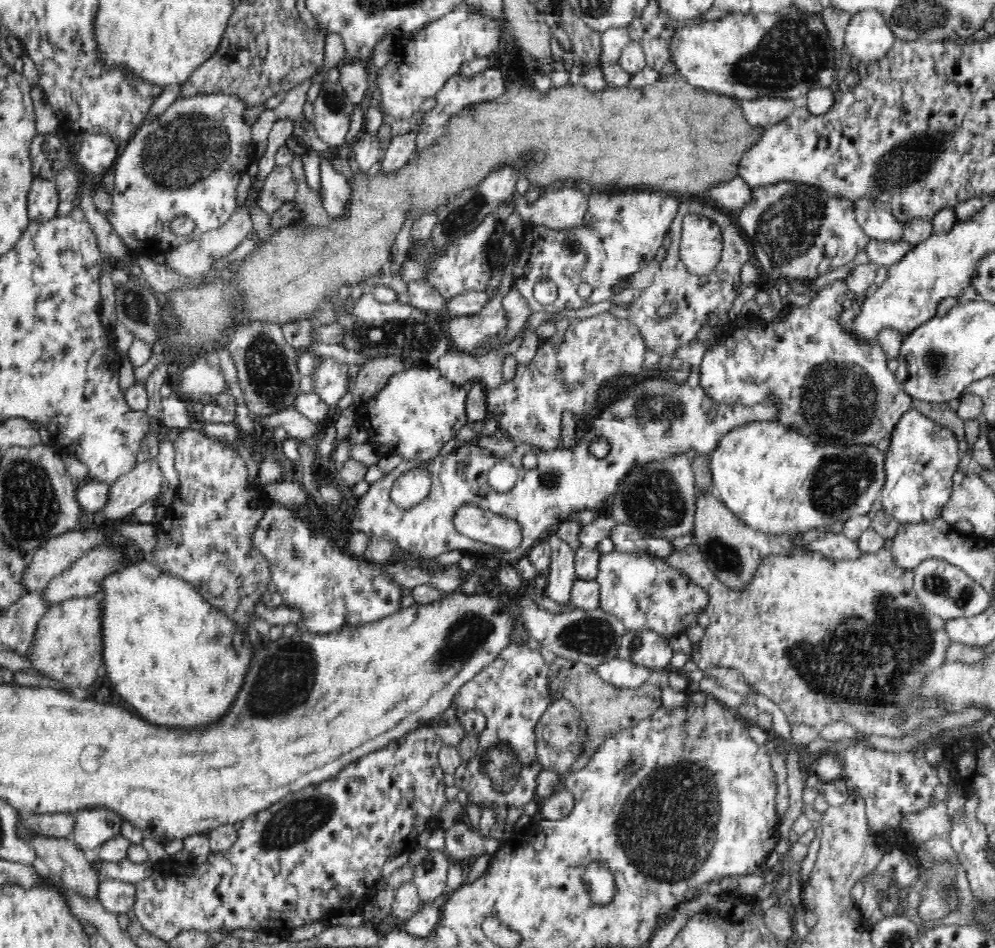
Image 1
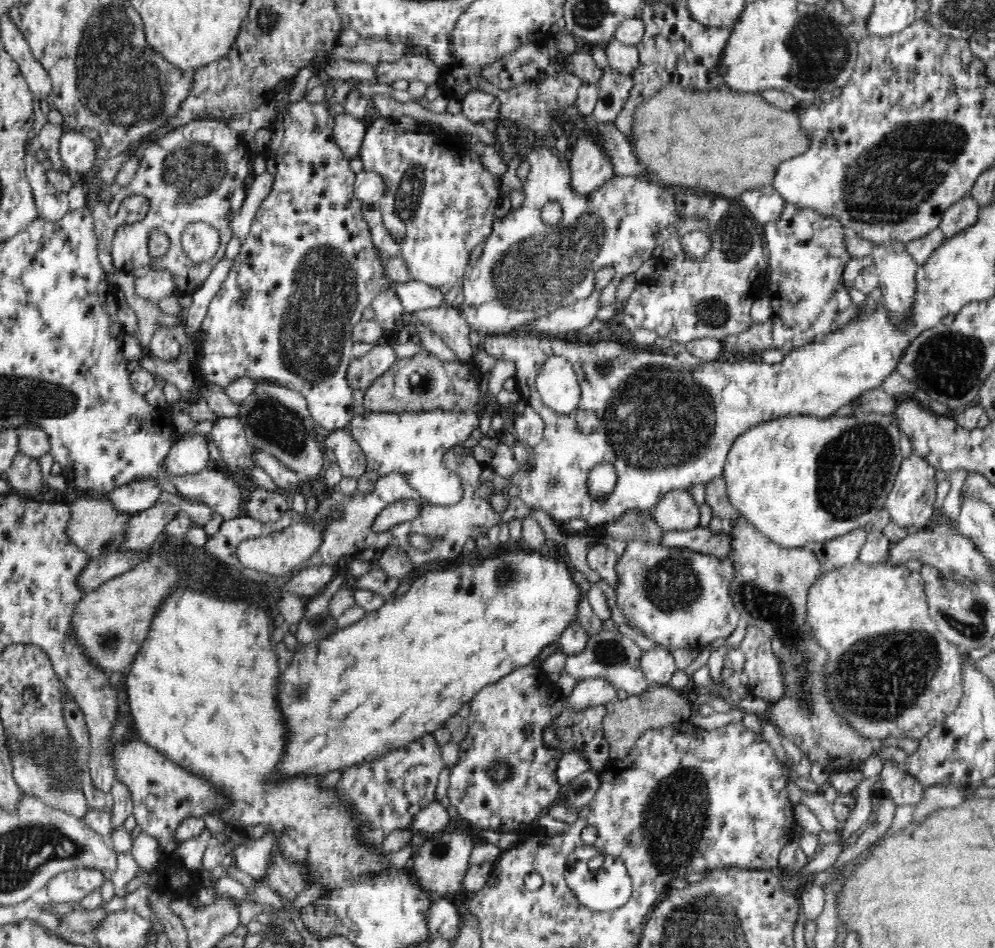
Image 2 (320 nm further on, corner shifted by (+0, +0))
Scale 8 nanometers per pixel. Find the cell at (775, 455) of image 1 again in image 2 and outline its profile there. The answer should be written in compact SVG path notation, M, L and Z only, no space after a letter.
M860 412L856 416L829 417L808 417L808 416L785 416L776 420L768 420L758 423L756 426L747 428L740 436L732 441L728 454L724 461L723 478L727 497L732 506L749 523L752 523L756 530L766 536L768 540L786 547L809 547L817 542L832 540L837 536L846 534L858 527L864 527L874 519L874 516L885 506L886 499L894 486L902 460L900 449L900 428L898 420L893 413L882 415L872 412Z

